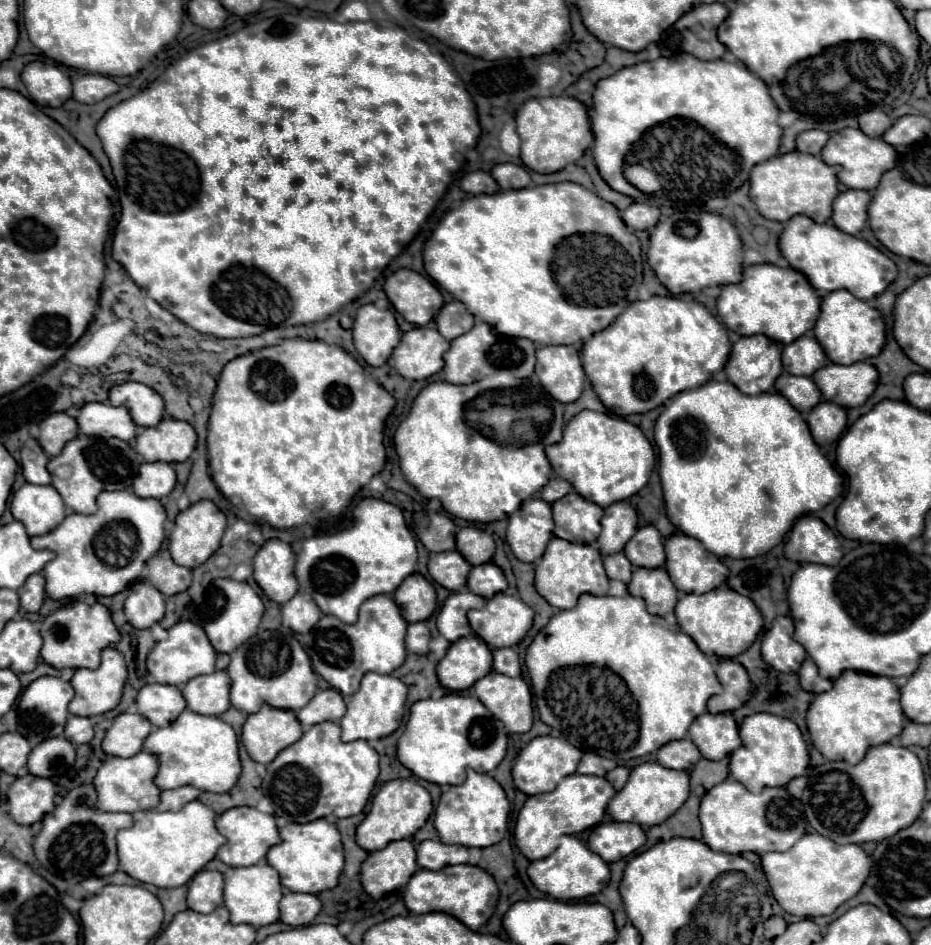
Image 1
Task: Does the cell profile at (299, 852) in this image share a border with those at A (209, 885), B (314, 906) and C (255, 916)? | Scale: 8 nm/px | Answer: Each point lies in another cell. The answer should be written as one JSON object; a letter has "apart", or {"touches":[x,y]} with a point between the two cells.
{"A":"apart","B":{"touches":[301,893]},"C":{"touches":[277,872]}}

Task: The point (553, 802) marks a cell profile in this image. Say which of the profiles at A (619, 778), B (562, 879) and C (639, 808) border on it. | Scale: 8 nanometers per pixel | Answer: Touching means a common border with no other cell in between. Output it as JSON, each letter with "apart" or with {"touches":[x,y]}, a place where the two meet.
{"A":{"touches":[611,783]},"B":{"touches":[556,848]},"C":{"touches":[609,801]}}

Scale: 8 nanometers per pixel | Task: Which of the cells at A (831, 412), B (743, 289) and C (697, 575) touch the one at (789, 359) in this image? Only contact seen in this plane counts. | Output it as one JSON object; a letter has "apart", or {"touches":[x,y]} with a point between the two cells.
{"A":"apart","B":{"touches":[796,338]},"C":"apart"}

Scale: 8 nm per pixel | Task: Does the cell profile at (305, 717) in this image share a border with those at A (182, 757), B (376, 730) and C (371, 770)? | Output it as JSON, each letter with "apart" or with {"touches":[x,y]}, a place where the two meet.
{"A":"apart","B":{"touches":[344,710]},"C":{"touches":[319,722]}}

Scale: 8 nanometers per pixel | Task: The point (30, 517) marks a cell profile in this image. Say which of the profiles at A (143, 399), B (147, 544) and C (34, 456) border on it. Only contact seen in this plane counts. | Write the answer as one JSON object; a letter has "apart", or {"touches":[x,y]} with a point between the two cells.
{"A":"apart","B":{"touches":[51,530]},"C":{"touches":[37,484]}}

